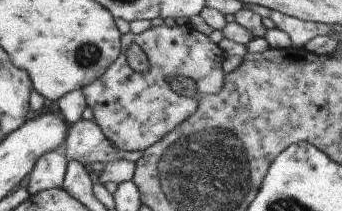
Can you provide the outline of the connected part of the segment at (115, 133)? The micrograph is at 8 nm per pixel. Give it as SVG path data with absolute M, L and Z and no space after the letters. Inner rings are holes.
M163 23L140 35L129 31L122 37L120 57L100 79L84 87L82 93L86 95L87 107L92 109L96 123L109 140L124 151L144 152L198 111L200 97L180 95L174 91L170 77L184 75L196 81L198 89L206 95L220 93L226 81L227 73L222 67L227 56L228 53L218 43L189 23L175 26ZM132 43L137 43L145 52L151 69L141 73L132 69L125 53Z

